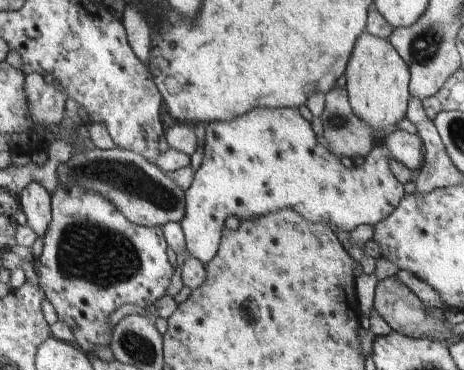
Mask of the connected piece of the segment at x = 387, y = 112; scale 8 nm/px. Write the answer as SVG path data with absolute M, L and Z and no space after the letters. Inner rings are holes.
M366 30L356 45L345 74L348 96L357 116L369 126L371 133L375 132L377 135L373 137L376 144L382 142L387 134L397 130L397 122L405 116L405 106L408 106L407 100L410 100L407 80L411 76L407 74L408 66L392 48L389 40L370 36Z

